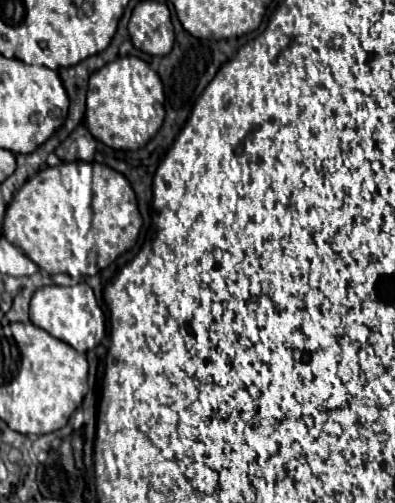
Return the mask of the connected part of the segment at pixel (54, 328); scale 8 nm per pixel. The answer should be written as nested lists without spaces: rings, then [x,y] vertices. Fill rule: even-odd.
[[[85,282],[75,284],[75,286],[67,286],[67,288],[57,286],[57,284],[39,288],[31,298],[29,316],[35,326],[39,326],[39,328],[47,330],[51,336],[71,344],[81,354],[95,348],[107,333],[107,330],[105,331],[106,317],[93,296],[91,286]]]

